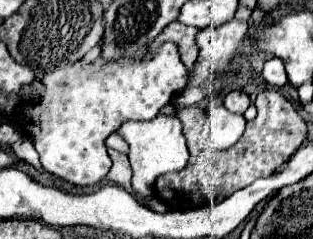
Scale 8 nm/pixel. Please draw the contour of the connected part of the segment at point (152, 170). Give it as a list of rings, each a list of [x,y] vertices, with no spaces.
[[[159,114],[153,120],[147,122],[129,122],[119,128],[119,134],[129,142],[129,164],[133,170],[131,188],[141,198],[155,198],[155,180],[167,172],[183,170],[189,158],[185,136],[183,136],[183,124],[177,118],[177,114],[167,116]]]

